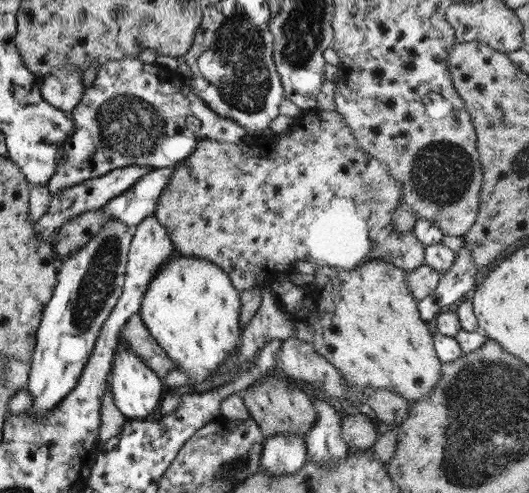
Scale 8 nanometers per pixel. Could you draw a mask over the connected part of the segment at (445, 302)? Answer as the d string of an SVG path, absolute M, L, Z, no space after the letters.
M467 247L455 254L454 262L447 272L440 274L435 289L417 302L419 318L423 322L429 322L439 313L446 311L449 305L457 305L459 299L474 287L475 265L471 263Z

